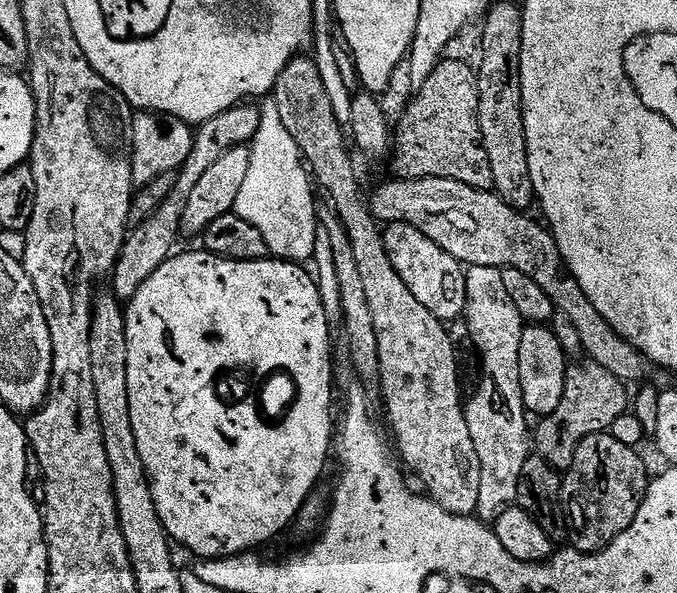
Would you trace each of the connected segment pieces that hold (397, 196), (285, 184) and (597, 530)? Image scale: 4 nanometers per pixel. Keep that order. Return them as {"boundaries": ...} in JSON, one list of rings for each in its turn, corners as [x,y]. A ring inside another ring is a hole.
{"boundaries":[[[[392,178],[389,184],[371,193],[370,207],[377,221],[385,225],[409,224],[414,226],[414,230],[422,230],[430,242],[438,242],[446,254],[465,266],[522,270],[522,274],[534,278],[534,282],[546,290],[556,311],[566,314],[566,318],[574,322],[574,330],[578,330],[578,338],[582,338],[584,356],[591,363],[602,366],[602,370],[610,370],[614,378],[629,385],[647,378],[650,371],[648,361],[637,348],[617,334],[614,326],[594,310],[590,298],[582,294],[578,282],[564,267],[564,259],[551,231],[539,219],[531,220],[527,211],[511,208],[495,191],[471,188],[446,178]]],[[[265,99],[259,110],[258,134],[254,134],[250,145],[250,170],[238,194],[235,215],[261,232],[262,238],[266,238],[269,253],[277,260],[308,262],[304,260],[310,259],[316,252],[314,275],[326,318],[329,322],[343,321],[342,290],[338,286],[338,270],[334,270],[334,250],[330,250],[330,234],[318,227],[318,200],[312,197],[313,181],[306,161],[298,142],[294,142],[294,134],[286,130],[282,114],[278,114],[275,99]]],[[[611,431],[590,434],[590,438],[586,438],[578,446],[574,462],[570,470],[563,473],[560,485],[560,499],[570,525],[570,544],[576,551],[603,552],[610,546],[610,542],[614,542],[614,538],[618,538],[618,534],[622,534],[622,530],[626,530],[626,526],[630,526],[630,522],[634,522],[634,514],[638,514],[638,506],[642,506],[650,483],[648,468],[638,453],[640,452],[636,448],[618,442]]]]}

